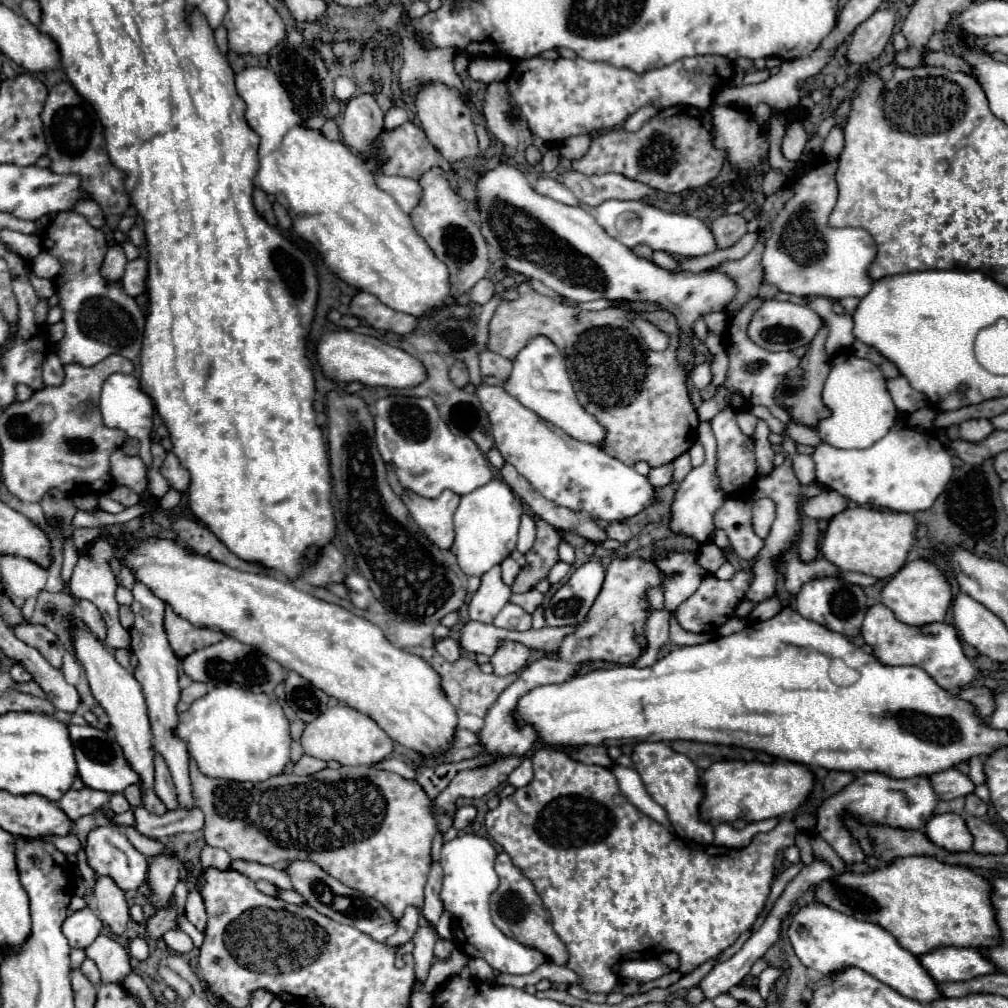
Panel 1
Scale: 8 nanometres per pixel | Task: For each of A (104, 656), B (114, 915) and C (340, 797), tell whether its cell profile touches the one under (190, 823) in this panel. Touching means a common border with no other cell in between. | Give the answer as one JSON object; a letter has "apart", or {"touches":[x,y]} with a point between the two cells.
{"A":{"touches":[152,812]},"B":"apart","C":{"touches":[202,813]}}

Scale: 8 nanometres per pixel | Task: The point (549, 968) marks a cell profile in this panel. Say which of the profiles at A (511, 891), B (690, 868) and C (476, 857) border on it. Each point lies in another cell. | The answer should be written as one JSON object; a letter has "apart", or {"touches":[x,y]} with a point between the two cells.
{"A":{"touches":[555,963]},"B":{"touches":[576,973]},"C":{"touches":[525,973]}}

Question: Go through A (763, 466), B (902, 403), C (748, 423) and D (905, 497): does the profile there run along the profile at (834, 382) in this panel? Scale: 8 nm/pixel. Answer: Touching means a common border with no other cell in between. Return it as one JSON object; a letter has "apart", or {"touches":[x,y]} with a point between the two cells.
{"A":"apart","B":{"touches":[892,399]},"C":"apart","D":{"touches":[865,447]}}

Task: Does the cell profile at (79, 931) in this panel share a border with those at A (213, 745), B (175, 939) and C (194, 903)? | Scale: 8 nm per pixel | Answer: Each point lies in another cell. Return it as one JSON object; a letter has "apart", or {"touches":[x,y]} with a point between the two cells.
{"A":"apart","B":"apart","C":"apart"}

